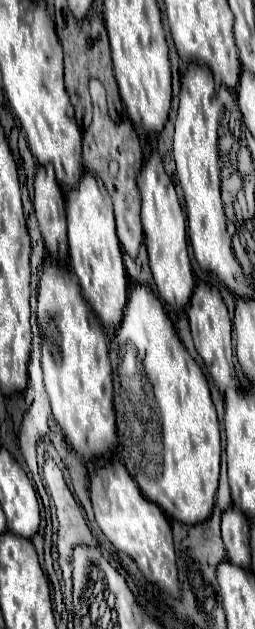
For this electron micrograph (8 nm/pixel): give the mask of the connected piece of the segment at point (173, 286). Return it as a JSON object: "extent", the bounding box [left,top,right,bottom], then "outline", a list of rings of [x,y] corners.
{"extent":[138,152,194,310],"outline":[[[154,152],[144,164],[138,174],[138,192],[142,200],[142,226],[144,226],[144,238],[146,248],[150,256],[150,268],[158,286],[158,294],[172,310],[184,310],[184,306],[190,302],[192,290],[194,290],[194,274],[190,266],[188,256],[188,236],[186,236],[186,218],[178,200],[178,194],[174,190],[174,184],[170,176],[164,170],[162,158],[158,152]]]}

